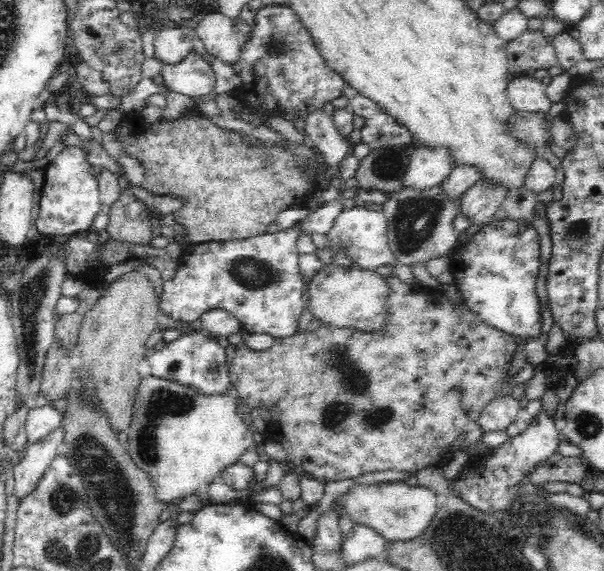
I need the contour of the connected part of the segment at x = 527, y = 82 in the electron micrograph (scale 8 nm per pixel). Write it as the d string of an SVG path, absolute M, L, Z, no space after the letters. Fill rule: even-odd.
M531 74L510 76L505 90L514 111L547 112L553 103L546 95L545 85L531 77Z

